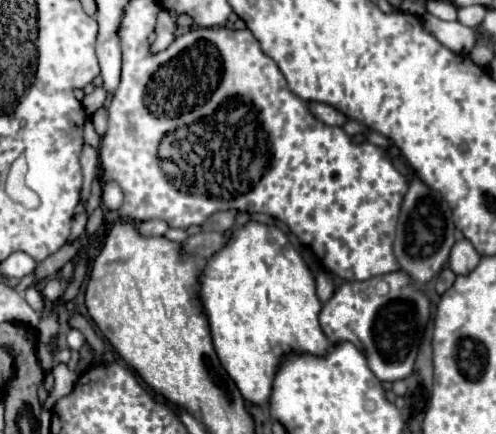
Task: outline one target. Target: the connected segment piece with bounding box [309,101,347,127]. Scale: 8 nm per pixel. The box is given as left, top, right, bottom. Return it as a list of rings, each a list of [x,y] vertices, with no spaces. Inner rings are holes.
[[[309,101],[309,111],[319,119],[323,121],[325,125],[343,125],[347,121],[347,117],[343,113],[339,113],[335,107],[331,105],[325,105],[325,103],[317,103],[317,101]]]

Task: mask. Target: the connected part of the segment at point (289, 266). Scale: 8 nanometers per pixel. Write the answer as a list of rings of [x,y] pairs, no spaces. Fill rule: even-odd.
[[[247,221],[241,227],[233,227],[229,241],[207,259],[205,269],[199,273],[199,303],[207,315],[213,347],[221,365],[251,403],[267,403],[271,373],[275,373],[275,361],[279,361],[283,349],[311,349],[311,353],[329,351],[331,343],[319,325],[321,301],[315,293],[315,277],[277,225]]]

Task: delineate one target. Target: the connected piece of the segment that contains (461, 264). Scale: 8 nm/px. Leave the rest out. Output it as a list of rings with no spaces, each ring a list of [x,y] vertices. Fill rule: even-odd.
[[[461,239],[453,245],[451,255],[449,255],[449,267],[455,271],[455,275],[465,275],[471,269],[475,269],[475,265],[479,265],[479,253],[475,251],[475,247],[471,245],[471,241]]]

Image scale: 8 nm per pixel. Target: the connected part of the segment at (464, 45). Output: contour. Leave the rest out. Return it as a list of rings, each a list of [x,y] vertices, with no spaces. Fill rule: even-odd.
[[[427,13],[423,19],[427,31],[431,31],[445,47],[455,53],[469,53],[477,43],[475,31],[459,21],[443,21],[431,13]]]

